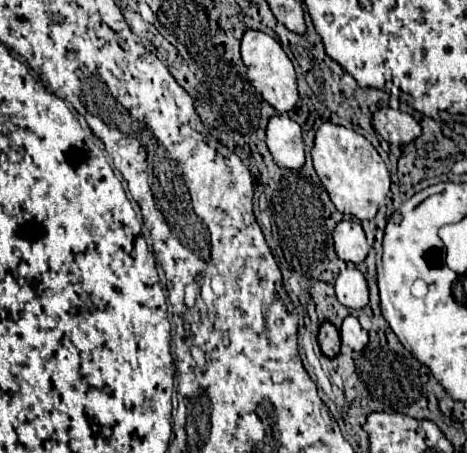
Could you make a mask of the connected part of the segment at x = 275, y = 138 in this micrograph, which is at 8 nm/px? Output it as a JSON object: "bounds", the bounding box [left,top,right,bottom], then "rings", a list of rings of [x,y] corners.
{"bounds":[267,114,305,168],"rings":[[[285,114],[273,116],[267,124],[267,146],[281,168],[301,168],[305,164],[303,136],[295,120]]]}

